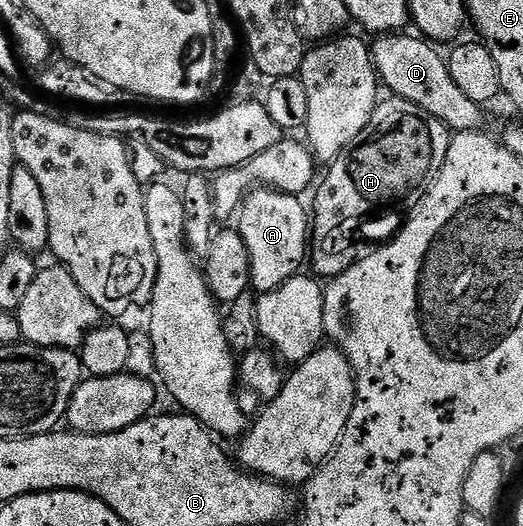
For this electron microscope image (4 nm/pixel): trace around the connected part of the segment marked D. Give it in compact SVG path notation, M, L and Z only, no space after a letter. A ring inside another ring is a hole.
M408 33L377 36L371 44L371 53L379 80L397 98L412 101L432 117L440 120L451 132L477 131L483 125L483 104L472 101L452 81L450 64L439 48L419 36Z

